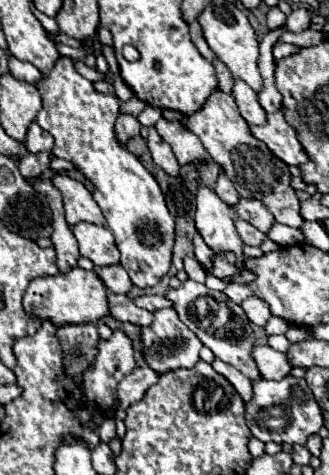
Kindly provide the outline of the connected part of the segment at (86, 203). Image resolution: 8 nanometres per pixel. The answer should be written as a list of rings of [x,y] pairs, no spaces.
[[[55,174],[51,178],[53,186],[61,192],[65,204],[65,218],[69,226],[77,222],[91,222],[91,224],[105,224],[101,208],[95,204],[91,192],[77,180]]]

